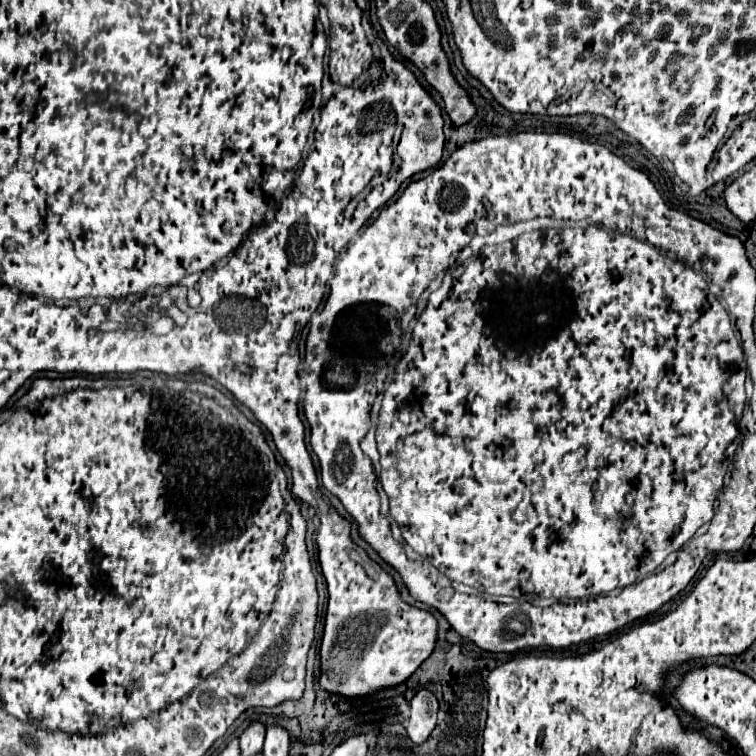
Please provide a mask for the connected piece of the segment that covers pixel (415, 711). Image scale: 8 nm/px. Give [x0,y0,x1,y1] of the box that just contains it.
[408,689,438,743]

